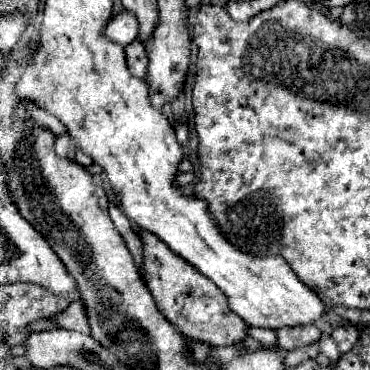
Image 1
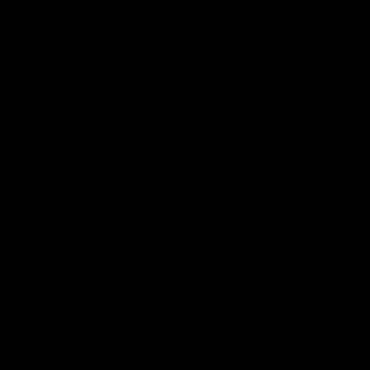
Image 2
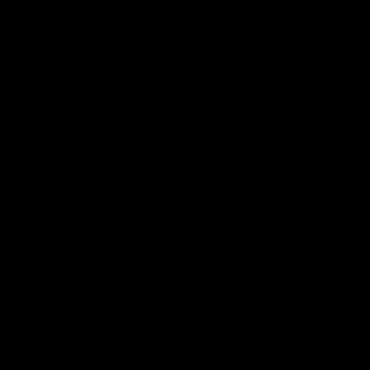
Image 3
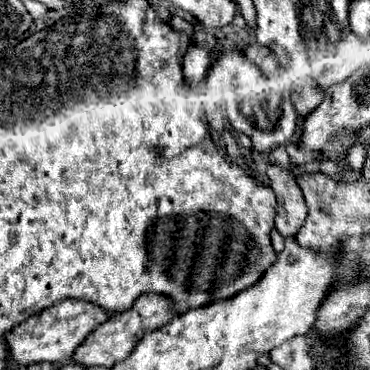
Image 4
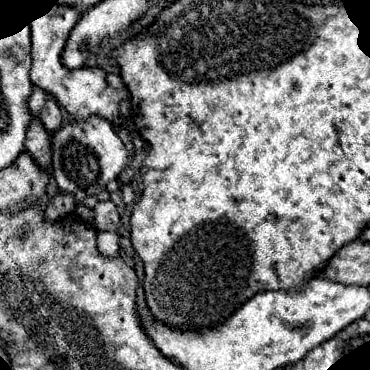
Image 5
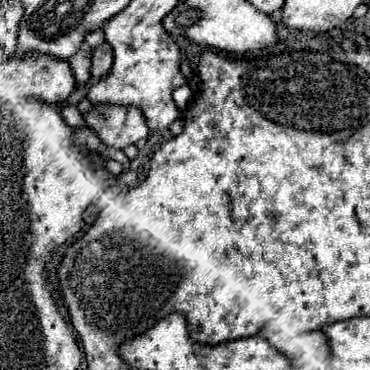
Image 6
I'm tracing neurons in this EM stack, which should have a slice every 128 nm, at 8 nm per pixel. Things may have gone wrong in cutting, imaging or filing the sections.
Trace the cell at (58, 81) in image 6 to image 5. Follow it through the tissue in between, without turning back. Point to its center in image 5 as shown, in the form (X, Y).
(23, 182)

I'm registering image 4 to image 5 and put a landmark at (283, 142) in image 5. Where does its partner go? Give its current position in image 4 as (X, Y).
(89, 203)

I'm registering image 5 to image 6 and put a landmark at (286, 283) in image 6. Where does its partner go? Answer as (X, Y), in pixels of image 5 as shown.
(318, 210)

